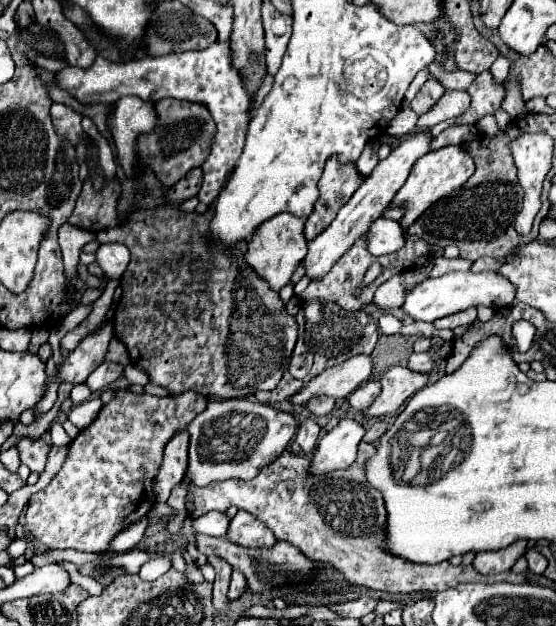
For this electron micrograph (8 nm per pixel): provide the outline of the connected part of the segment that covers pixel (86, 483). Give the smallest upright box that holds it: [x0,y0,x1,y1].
[26,389,208,553]

